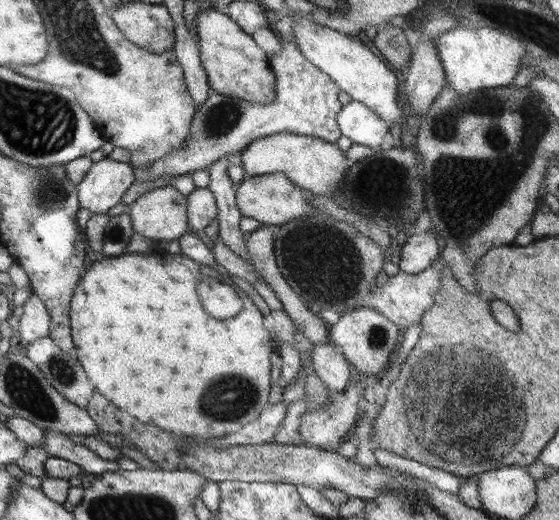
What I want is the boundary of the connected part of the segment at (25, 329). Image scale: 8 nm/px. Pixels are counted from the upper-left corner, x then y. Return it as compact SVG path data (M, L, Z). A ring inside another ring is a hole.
M32 294L23 305L23 315L19 321L19 333L28 344L50 335L51 317L43 301Z

